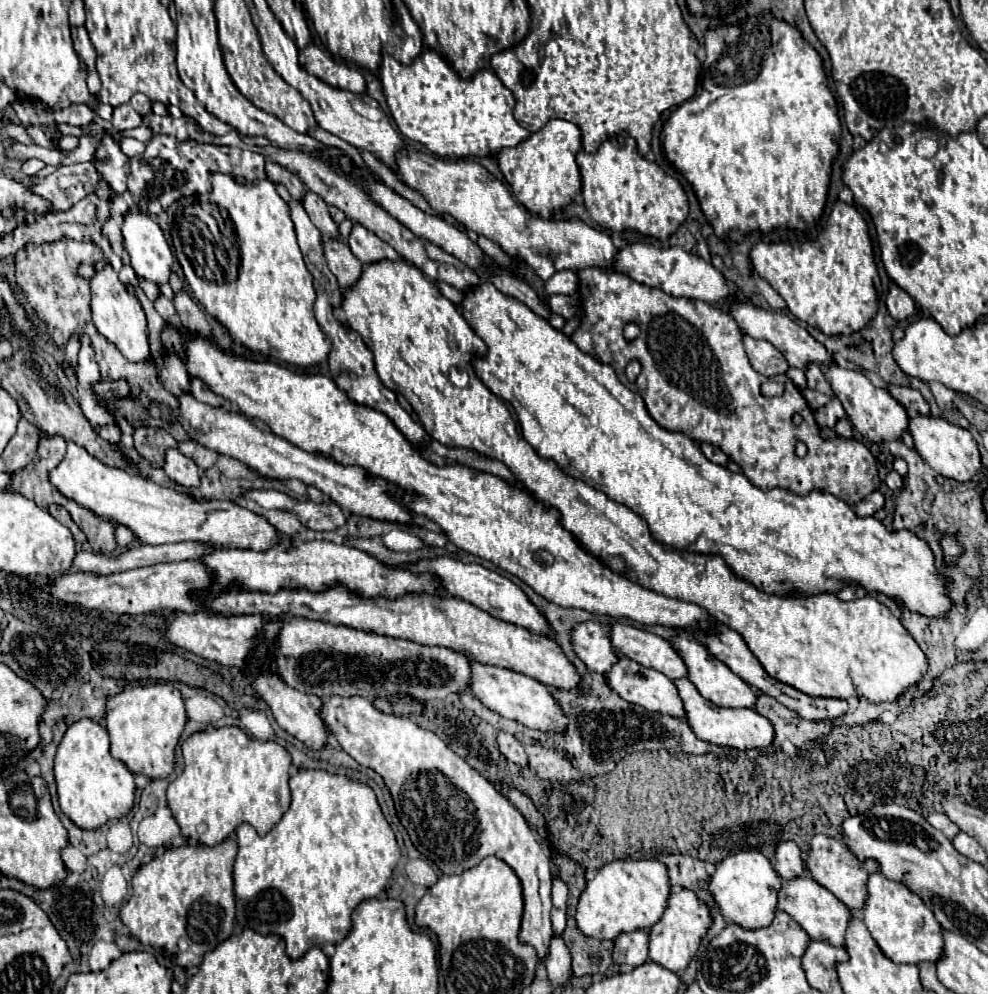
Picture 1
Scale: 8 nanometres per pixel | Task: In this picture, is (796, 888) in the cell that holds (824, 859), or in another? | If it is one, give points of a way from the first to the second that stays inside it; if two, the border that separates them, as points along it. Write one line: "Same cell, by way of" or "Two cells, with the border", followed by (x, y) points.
Two cells, with the border (807, 873), (811, 874), (811, 877), (819, 885), (829, 889), (837, 899), (840, 899), (856, 914)

